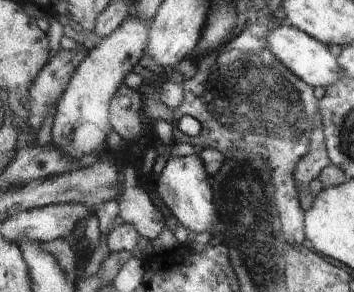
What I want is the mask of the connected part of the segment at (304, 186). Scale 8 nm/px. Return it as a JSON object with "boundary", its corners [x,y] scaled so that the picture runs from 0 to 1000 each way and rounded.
{"boundary":[[[907,397],[898,404],[898,435],[884,462],[881,510],[870,534],[833,579],[831,606],[842,637],[842,682],[867,716],[879,716],[893,688],[884,658],[879,658],[879,630],[895,610],[904,610],[918,575],[941,558],[932,521],[927,517],[912,425],[915,401]]]}

